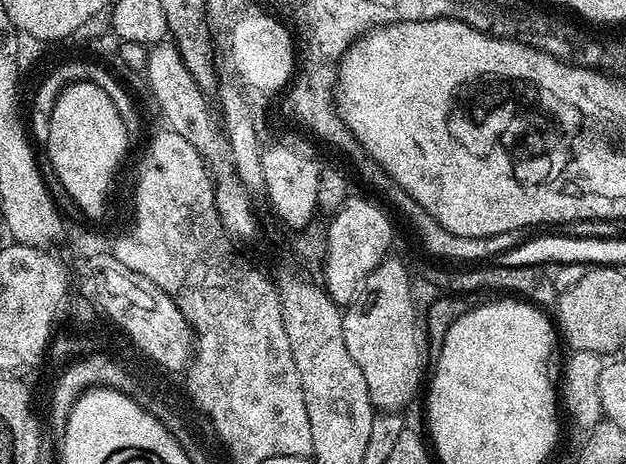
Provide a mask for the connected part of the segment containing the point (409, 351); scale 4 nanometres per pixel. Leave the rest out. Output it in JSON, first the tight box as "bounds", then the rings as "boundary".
{"bounds":[342,260,430,412],"boundary":[[[385,260],[366,278],[355,300],[343,309],[342,329],[350,357],[366,376],[373,409],[380,412],[400,412],[416,396],[420,379],[424,376],[424,359],[430,356],[428,337],[424,331],[421,313],[416,313],[416,300],[412,297],[412,280],[408,268],[400,260]]]}

